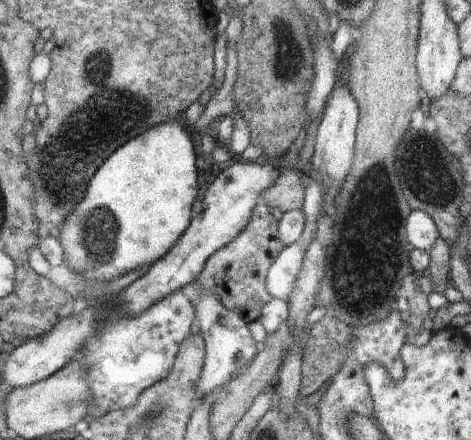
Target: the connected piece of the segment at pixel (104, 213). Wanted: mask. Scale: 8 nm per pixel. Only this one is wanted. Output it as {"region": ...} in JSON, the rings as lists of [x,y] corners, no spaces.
{"region":[[[162,123],[142,137],[126,143],[104,163],[92,178],[87,196],[60,228],[59,241],[66,251],[65,264],[88,281],[117,279],[140,267],[150,268],[167,256],[190,228],[192,205],[198,197],[198,157],[188,131],[178,123]]]}

